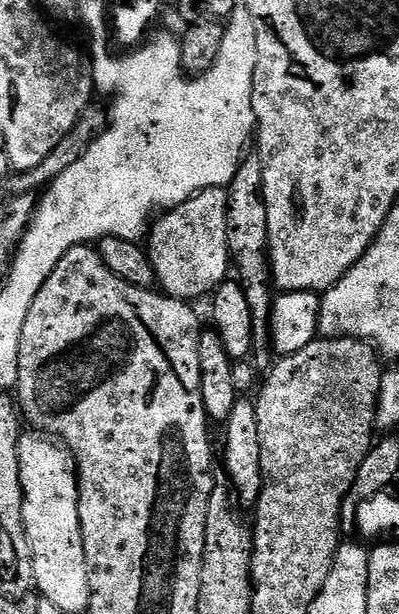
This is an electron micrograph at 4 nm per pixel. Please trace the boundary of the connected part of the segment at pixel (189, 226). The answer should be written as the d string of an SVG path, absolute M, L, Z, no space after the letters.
M209 188L188 198L188 202L163 211L153 221L148 232L148 251L165 295L195 302L201 296L209 297L226 283L232 272L228 246L229 201L226 188Z

